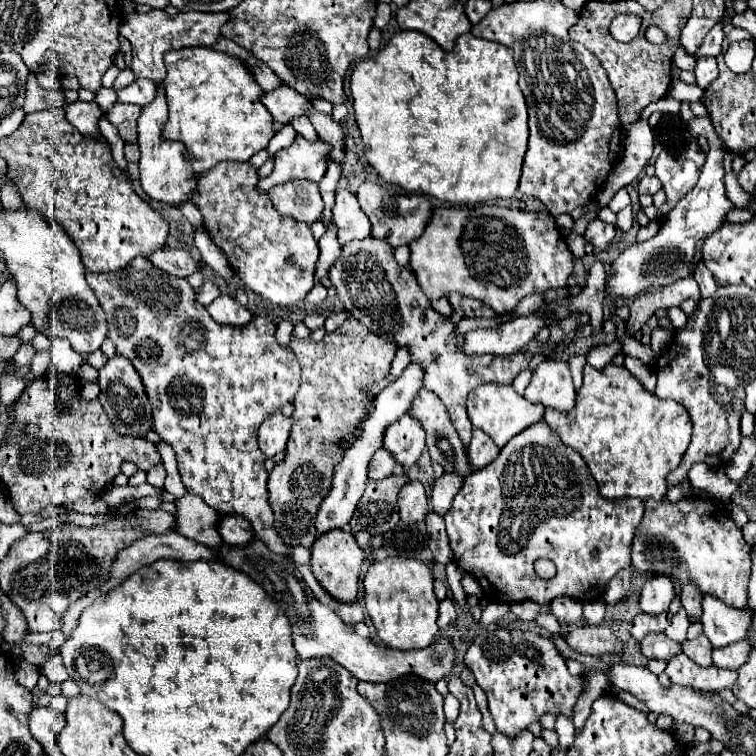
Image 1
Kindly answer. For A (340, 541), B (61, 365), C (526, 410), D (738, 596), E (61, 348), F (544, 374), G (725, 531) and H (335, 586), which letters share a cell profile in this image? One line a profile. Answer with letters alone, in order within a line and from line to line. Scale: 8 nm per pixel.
A H
B E
C
D G
F

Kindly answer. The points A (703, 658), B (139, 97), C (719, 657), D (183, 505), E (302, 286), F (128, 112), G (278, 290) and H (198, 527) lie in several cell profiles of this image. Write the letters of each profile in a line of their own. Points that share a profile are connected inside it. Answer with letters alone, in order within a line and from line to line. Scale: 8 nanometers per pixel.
A
B
C
D H
E G
F

